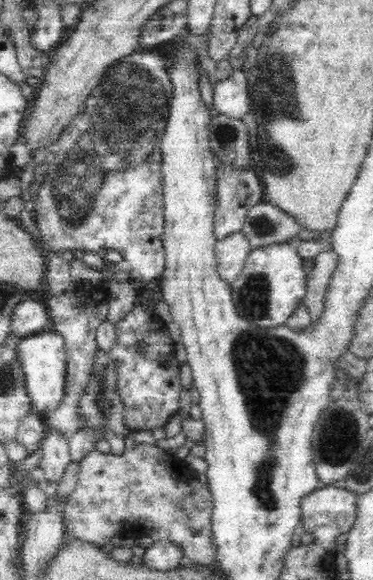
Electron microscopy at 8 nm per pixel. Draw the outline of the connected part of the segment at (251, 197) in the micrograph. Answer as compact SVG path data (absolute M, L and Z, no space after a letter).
M227 166L217 172L211 232L216 241L241 227L245 210L261 202L261 185L258 173L253 168L240 176Z

